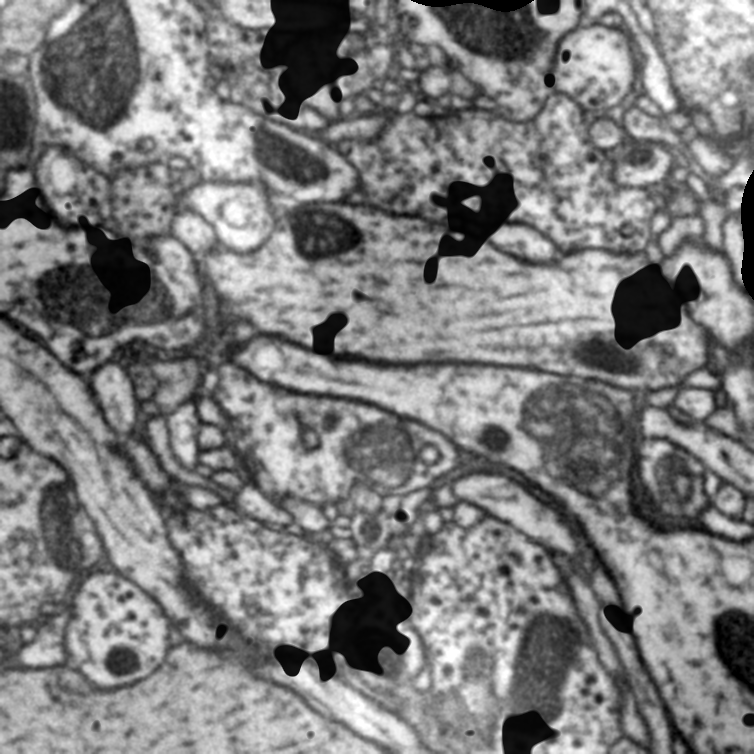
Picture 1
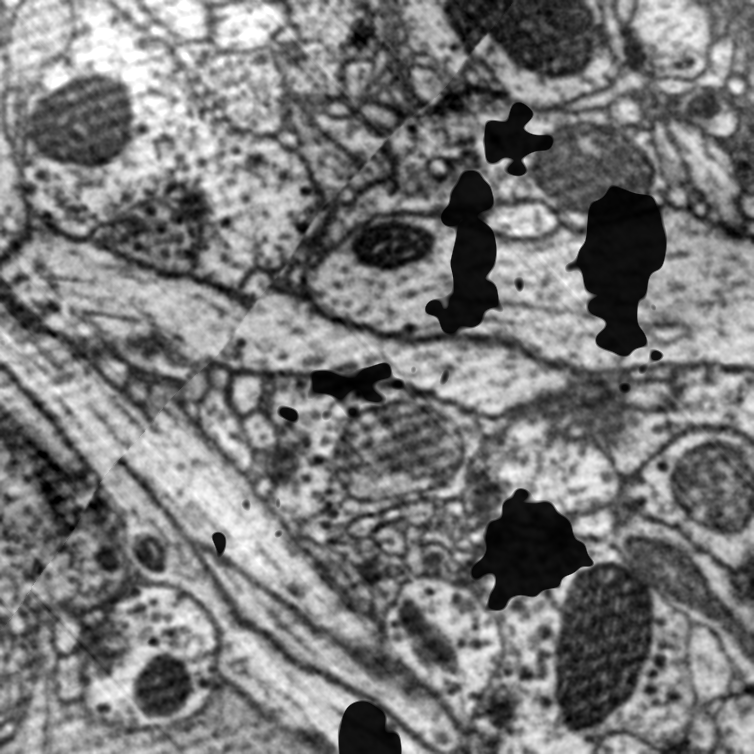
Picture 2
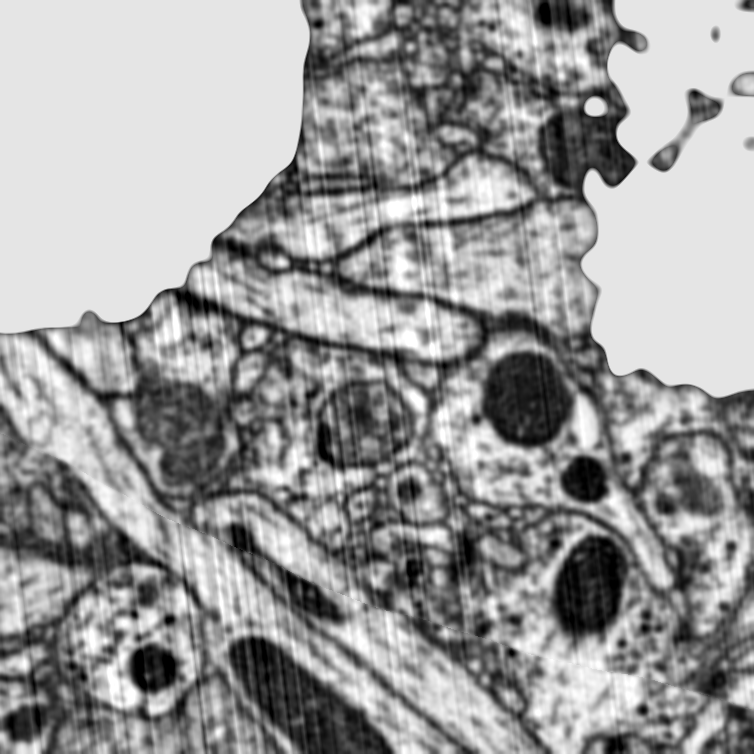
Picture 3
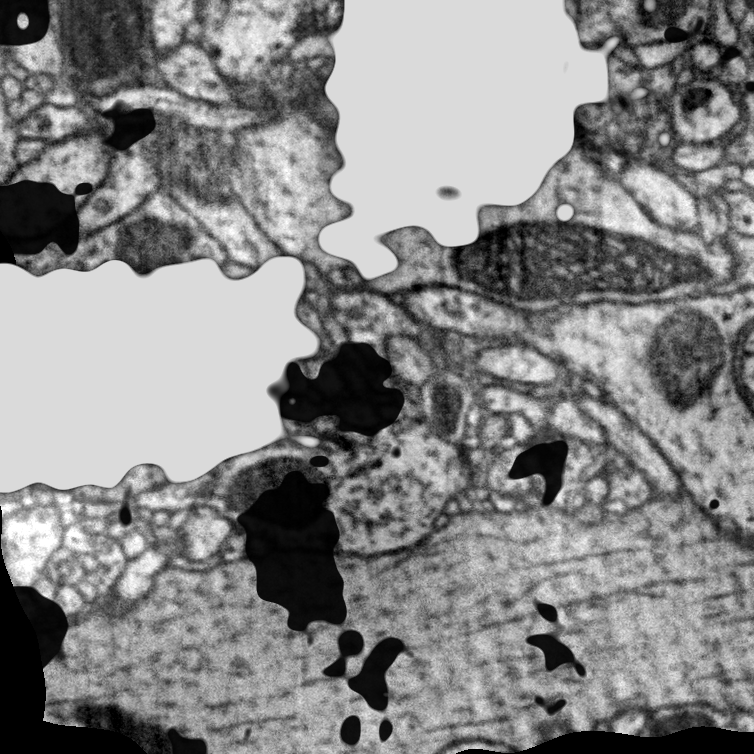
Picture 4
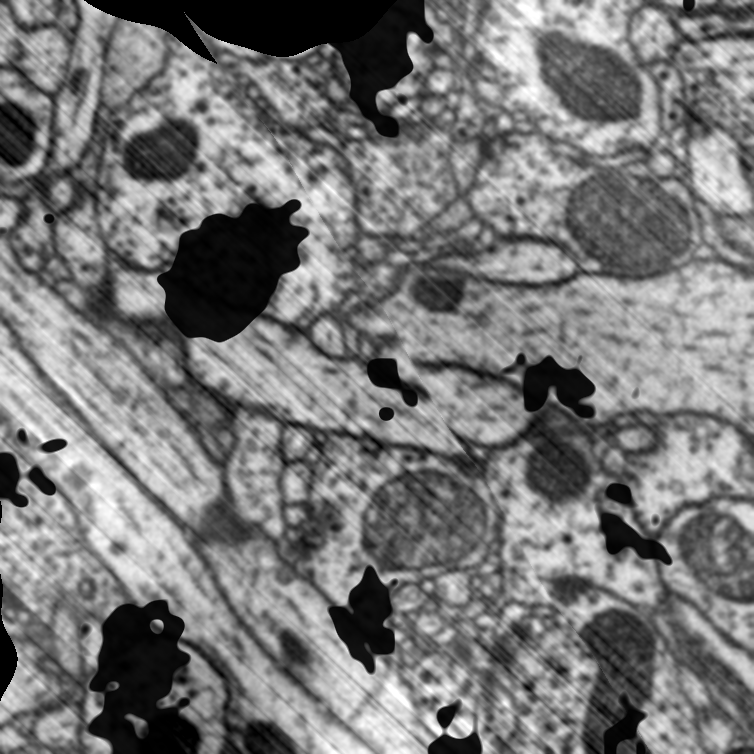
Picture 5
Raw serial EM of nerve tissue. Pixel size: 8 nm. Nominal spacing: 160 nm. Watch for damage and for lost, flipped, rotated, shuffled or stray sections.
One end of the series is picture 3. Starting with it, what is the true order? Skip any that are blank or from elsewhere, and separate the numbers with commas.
3, 5, 2, 1, 4

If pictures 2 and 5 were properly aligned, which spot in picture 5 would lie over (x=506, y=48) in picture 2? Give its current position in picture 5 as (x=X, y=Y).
(x=548, y=90)

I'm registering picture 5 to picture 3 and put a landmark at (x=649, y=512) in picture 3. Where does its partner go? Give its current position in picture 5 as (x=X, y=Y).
(x=678, y=589)

